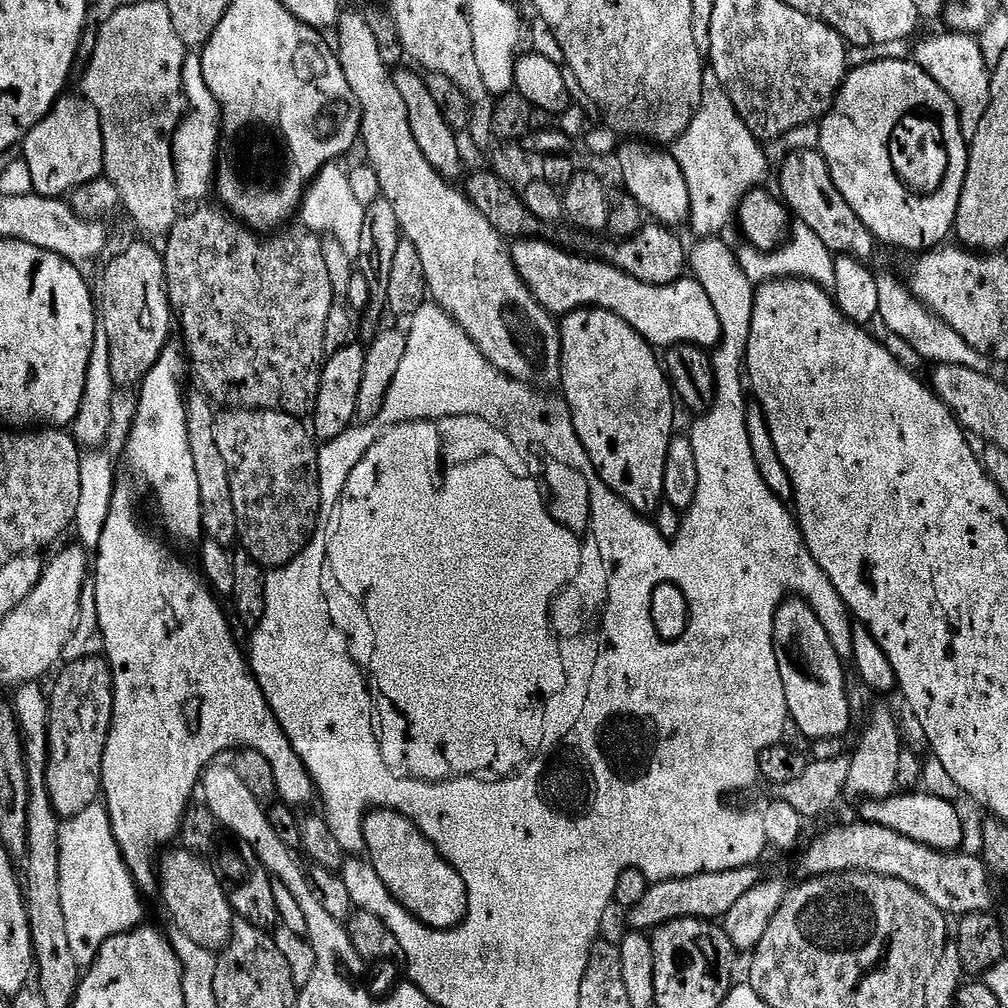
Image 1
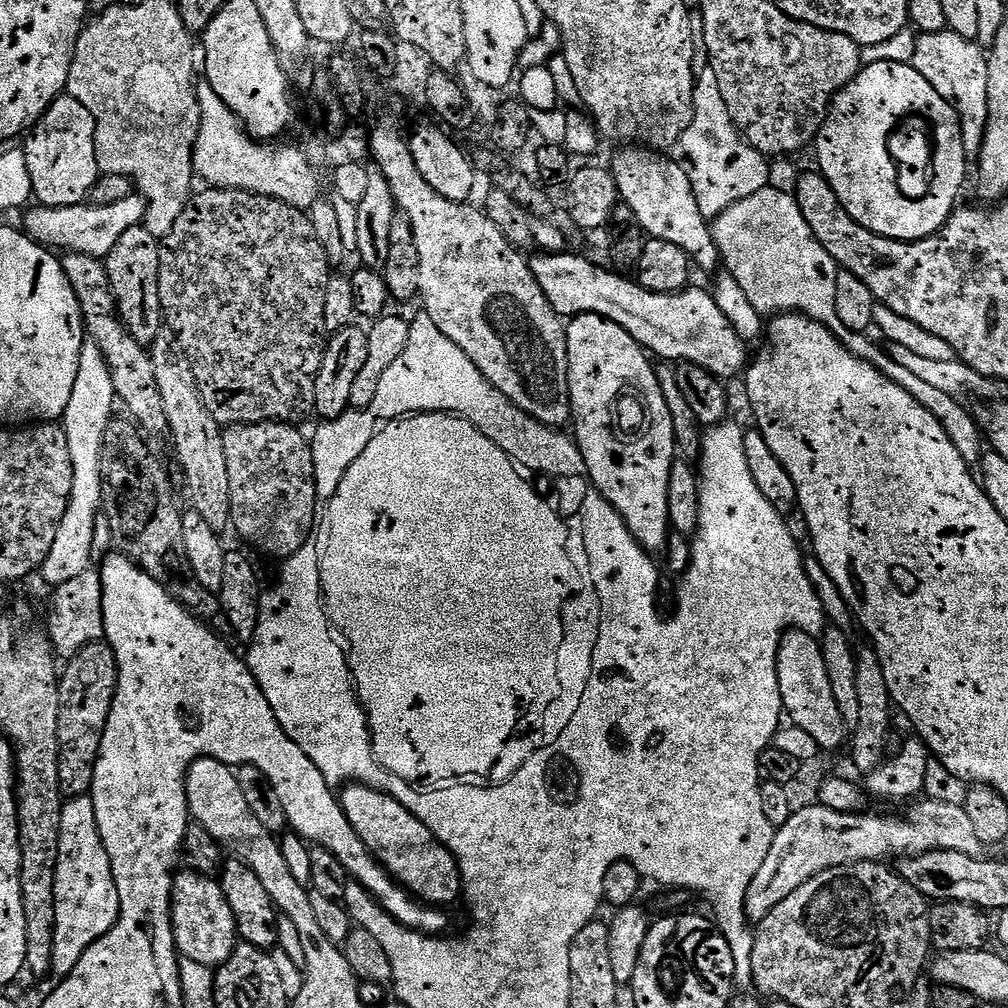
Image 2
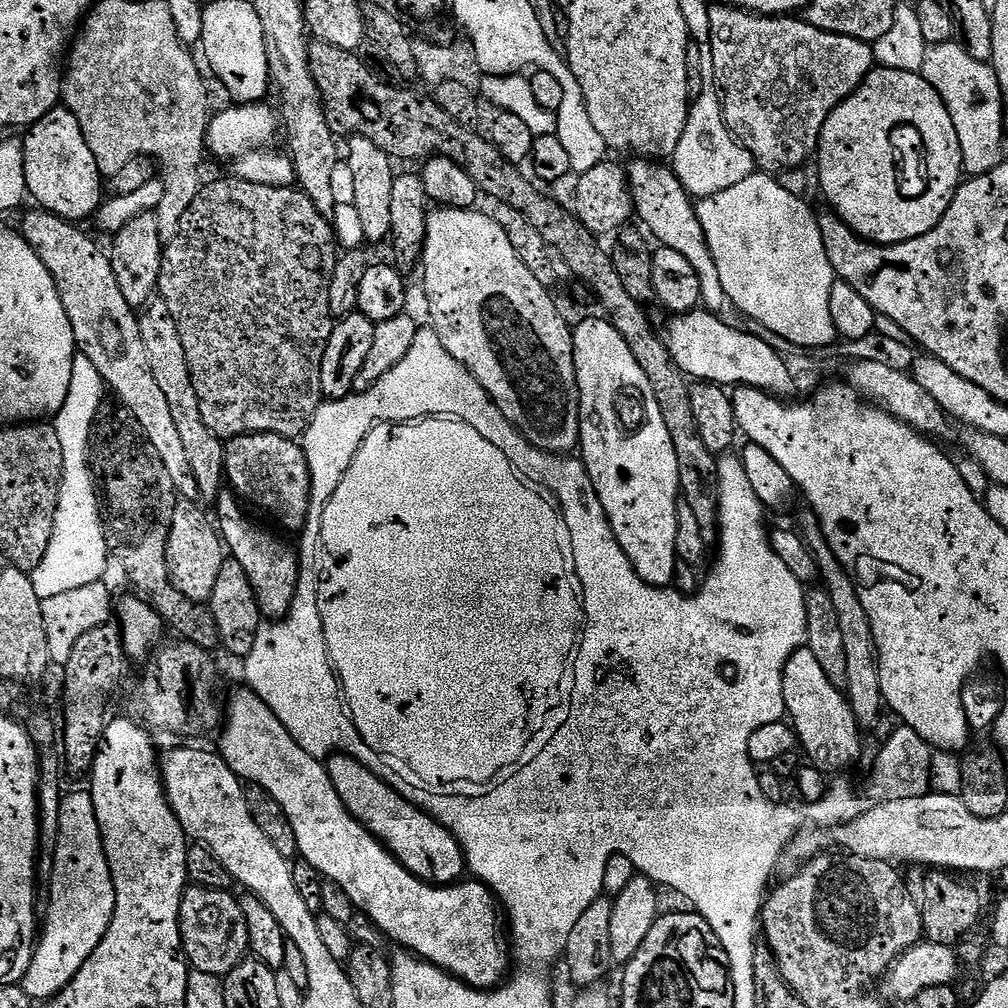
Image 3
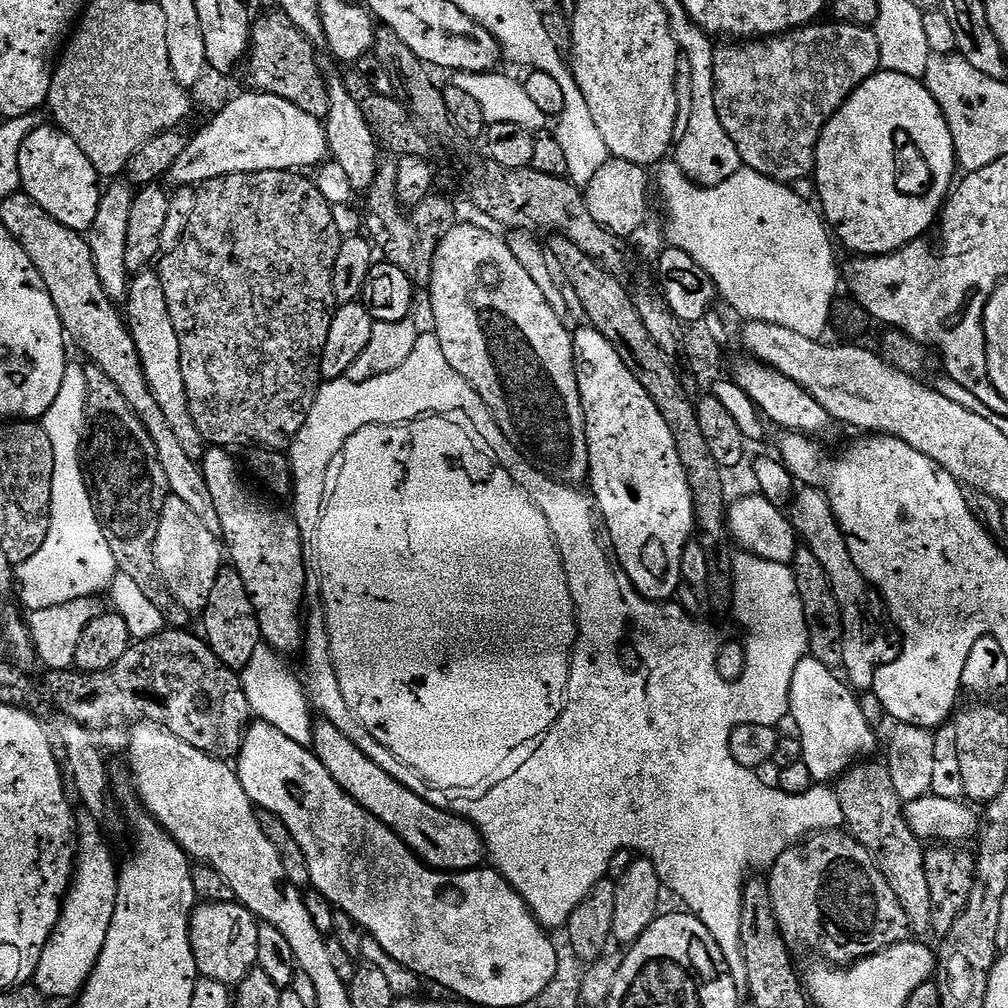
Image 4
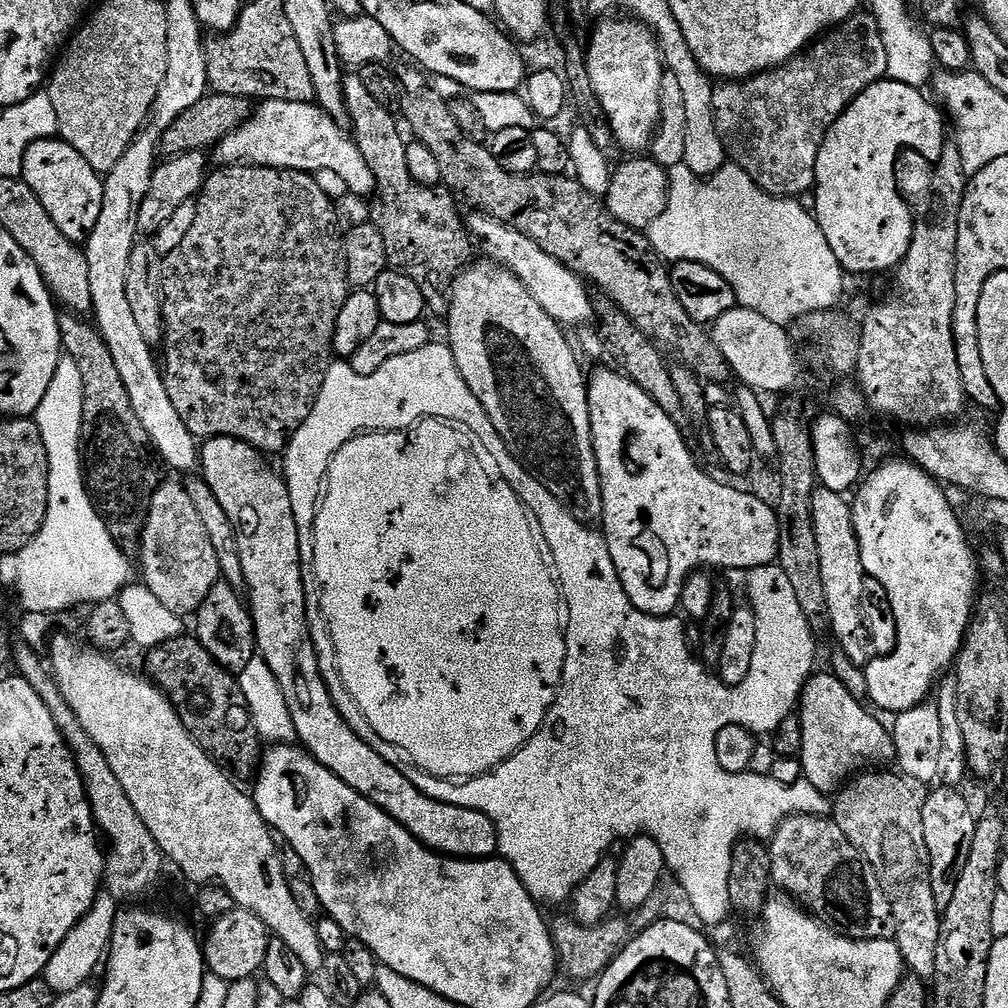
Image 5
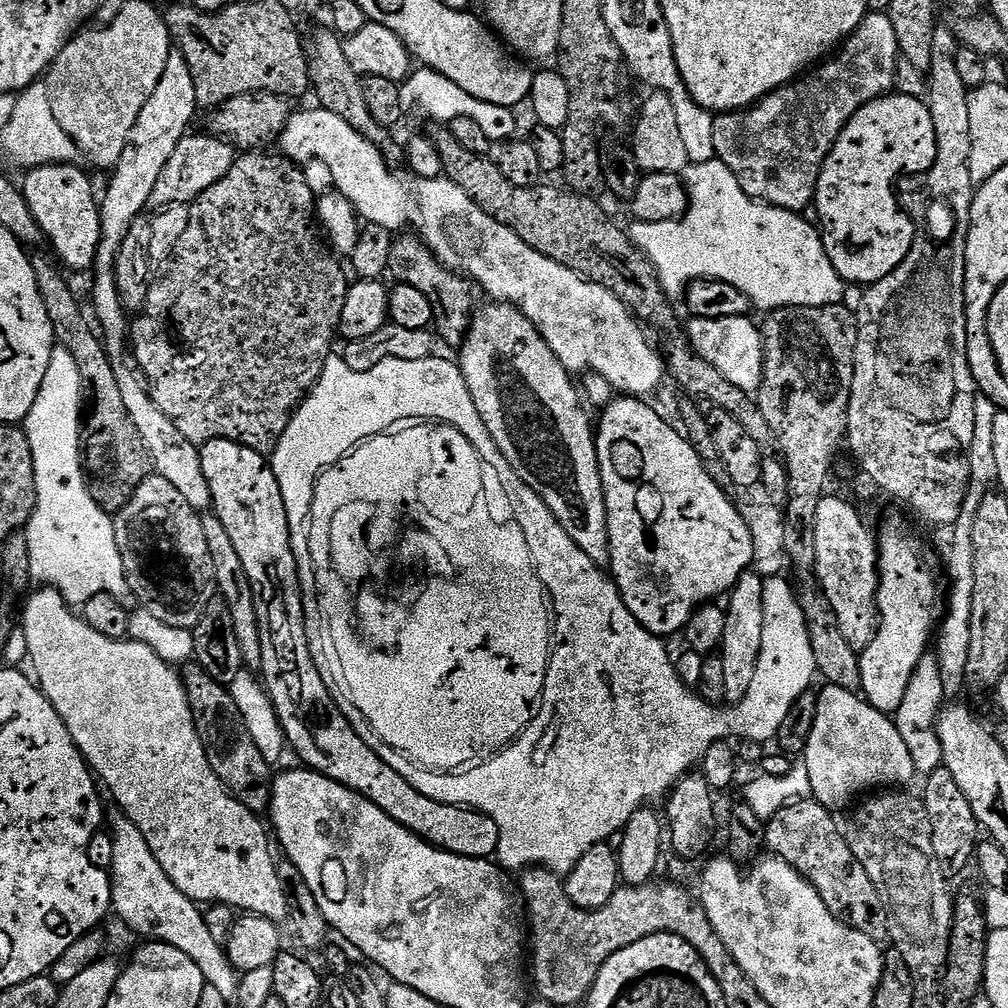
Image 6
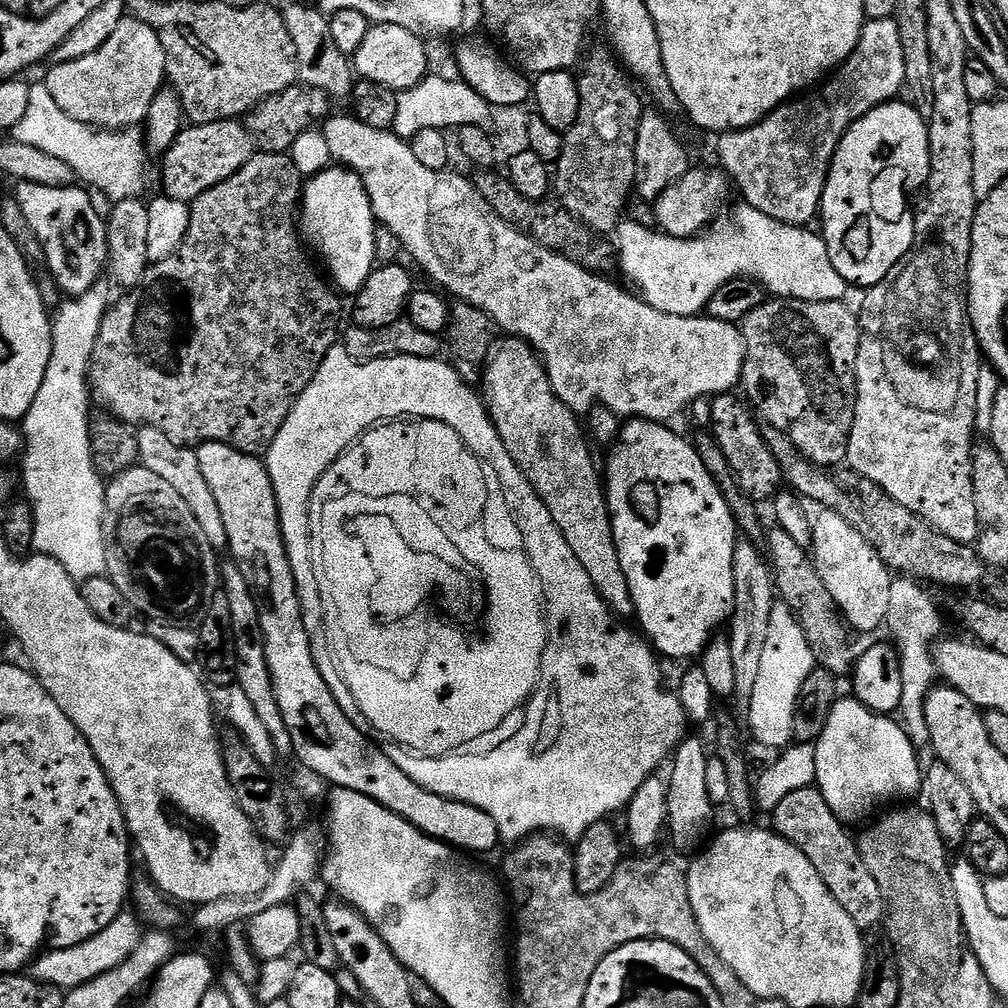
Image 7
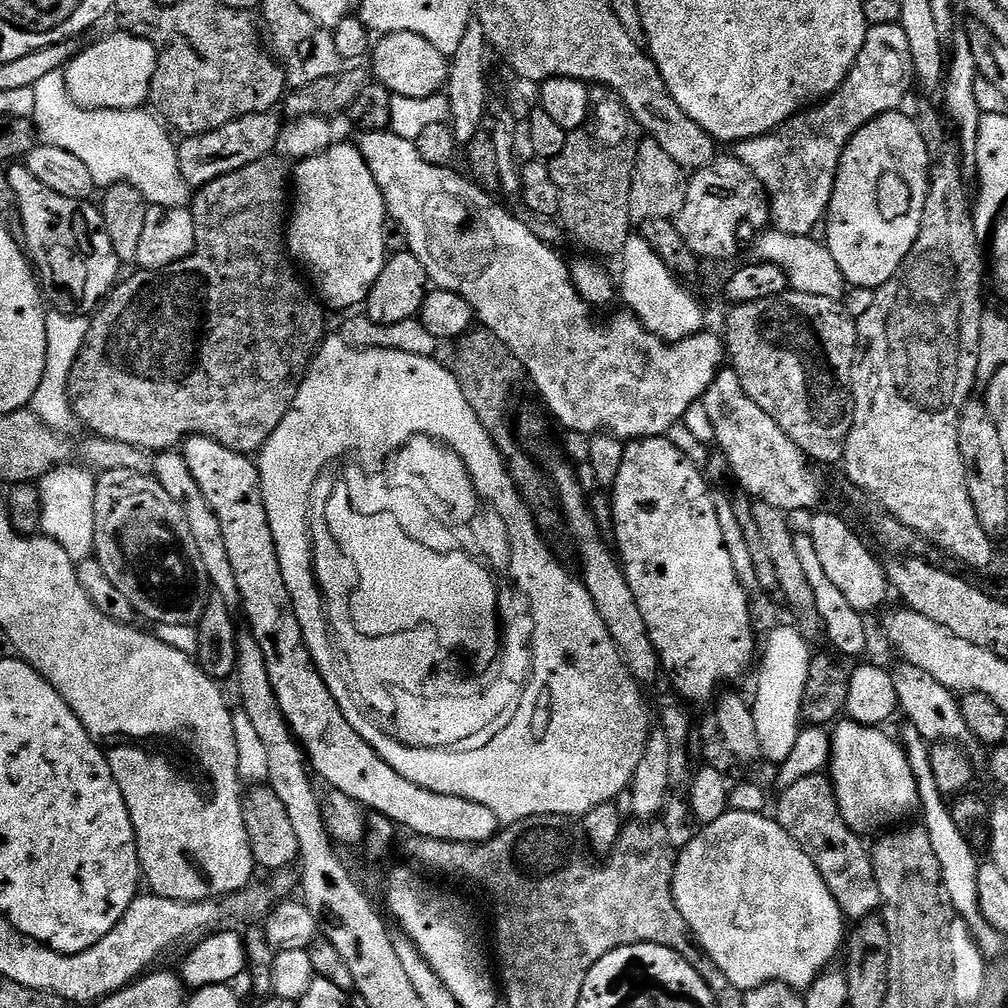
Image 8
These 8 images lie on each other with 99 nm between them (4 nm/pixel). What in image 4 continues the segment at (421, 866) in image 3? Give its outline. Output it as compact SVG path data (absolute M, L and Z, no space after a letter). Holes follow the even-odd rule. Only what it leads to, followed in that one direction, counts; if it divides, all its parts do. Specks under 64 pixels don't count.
M320 722L313 727L313 752L326 766L330 778L338 782L340 789L358 806L362 806L374 818L378 818L388 828L393 828L402 838L402 842L416 857L424 861L430 868L437 868L439 872L468 872L471 868L479 868L485 863L486 849L480 831L468 820L456 816L453 812L439 809L424 801L414 790L410 790L398 778L391 776L378 762L374 762L338 726L327 722Z

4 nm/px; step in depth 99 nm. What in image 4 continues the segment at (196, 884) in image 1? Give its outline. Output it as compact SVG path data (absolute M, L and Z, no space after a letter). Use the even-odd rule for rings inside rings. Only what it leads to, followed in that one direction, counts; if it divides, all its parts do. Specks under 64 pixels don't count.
M239 902L197 903L188 927L190 946L197 973L205 980L238 986L256 967L258 921L250 909Z

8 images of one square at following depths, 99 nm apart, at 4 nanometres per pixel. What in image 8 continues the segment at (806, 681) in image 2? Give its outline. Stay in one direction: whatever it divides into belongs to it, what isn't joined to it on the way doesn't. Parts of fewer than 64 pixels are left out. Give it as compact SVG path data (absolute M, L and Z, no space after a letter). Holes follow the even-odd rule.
M844 718L835 725L831 733L830 779L836 791L836 801L842 810L842 818L846 818L846 826L850 826L850 830L861 838L869 838L868 836L872 835L875 837L893 826L903 825L907 821L904 820L907 816L917 815L920 812L918 786L914 782L910 762L899 739L892 737L891 740L884 731L885 729L880 726L859 724Z

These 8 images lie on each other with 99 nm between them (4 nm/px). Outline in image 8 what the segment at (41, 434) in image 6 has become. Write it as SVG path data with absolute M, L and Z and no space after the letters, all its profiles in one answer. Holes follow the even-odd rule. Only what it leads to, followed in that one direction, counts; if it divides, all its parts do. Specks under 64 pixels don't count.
M49 311L46 315L46 370L42 374L42 382L38 382L38 390L34 390L34 398L30 411L46 426L64 434L74 424L72 403L68 397L70 370L86 342L89 321L82 316L67 316L65 312ZM61 466L38 481L42 494L42 532L74 561L89 559L94 552L94 494L96 476L87 467Z

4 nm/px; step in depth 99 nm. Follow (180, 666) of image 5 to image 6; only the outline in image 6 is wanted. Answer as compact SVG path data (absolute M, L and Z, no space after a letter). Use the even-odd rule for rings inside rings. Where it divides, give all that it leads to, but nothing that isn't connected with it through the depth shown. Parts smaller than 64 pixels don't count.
M189 662L183 665L182 679L190 710L196 715L196 729L208 749L208 761L214 774L218 774L224 787L235 800L242 802L242 806L257 814L267 813L272 806L273 765L264 757L262 750L258 750L254 738L250 738L250 730L246 730L238 702L234 702L225 685L210 678L201 664Z

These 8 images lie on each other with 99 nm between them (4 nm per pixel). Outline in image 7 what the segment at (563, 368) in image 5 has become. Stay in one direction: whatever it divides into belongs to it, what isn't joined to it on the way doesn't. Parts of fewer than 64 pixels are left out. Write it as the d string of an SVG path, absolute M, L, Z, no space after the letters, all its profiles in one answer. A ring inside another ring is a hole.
M503 339L495 341L482 373L482 389L484 388L482 399L485 408L488 409L489 418L498 430L498 438L502 438L502 446L506 446L510 458L514 458L518 470L522 470L526 483L538 494L542 507L550 510L550 518L556 523L558 530L562 530L564 547L574 550L574 558L578 558L578 562L582 562L582 570L590 574L590 582L594 582L598 594L608 605L609 612L620 618L635 617L636 611L630 598L630 588L626 586L626 576L622 574L622 566L618 562L618 550L614 546L612 515L608 512L606 488L602 483L601 473L598 468L596 472L596 464L592 461L585 429L577 413L569 410L566 402L562 402L558 394L554 394L544 364L536 351L524 340Z

